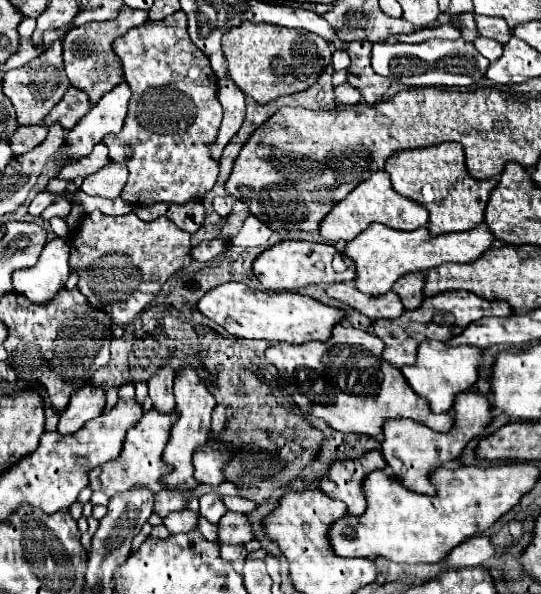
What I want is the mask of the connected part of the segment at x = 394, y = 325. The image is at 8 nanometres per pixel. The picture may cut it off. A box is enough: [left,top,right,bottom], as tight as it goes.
[370,290,512,368]

